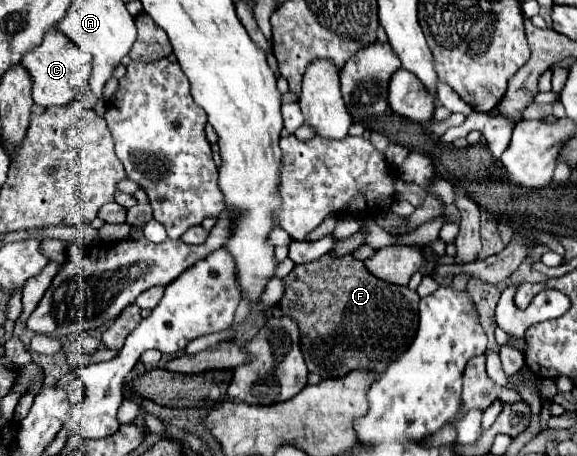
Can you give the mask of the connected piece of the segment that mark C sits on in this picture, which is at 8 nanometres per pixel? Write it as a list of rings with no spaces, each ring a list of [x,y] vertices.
[[[57,25],[51,27],[43,37],[43,43],[35,47],[35,51],[27,51],[27,55],[23,55],[23,67],[27,67],[33,79],[33,101],[41,107],[51,107],[67,105],[73,99],[77,99],[81,93],[89,89],[91,61],[93,61],[91,53],[83,51],[81,47],[75,47],[75,43],[71,43],[57,29]]]

